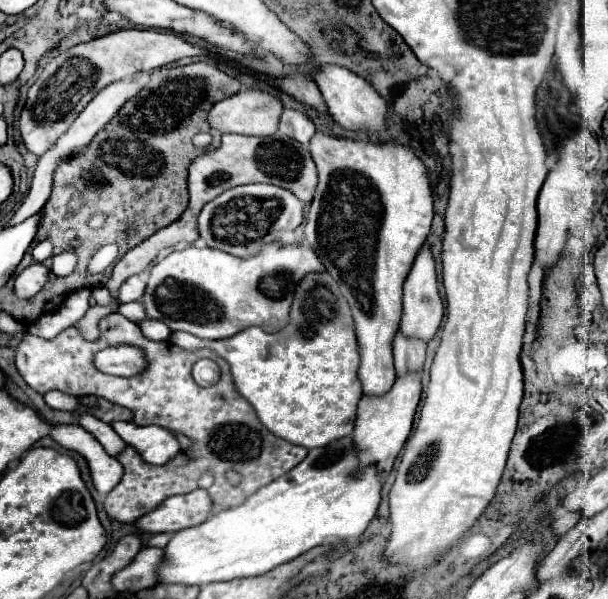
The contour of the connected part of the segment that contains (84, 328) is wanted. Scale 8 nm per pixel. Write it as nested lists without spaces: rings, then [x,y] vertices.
[[[95,305],[95,307],[89,308],[89,313],[77,323],[77,329],[81,333],[83,339],[89,339],[89,341],[95,341],[99,337],[99,329],[97,329],[97,323],[99,319],[103,317],[103,307]]]

